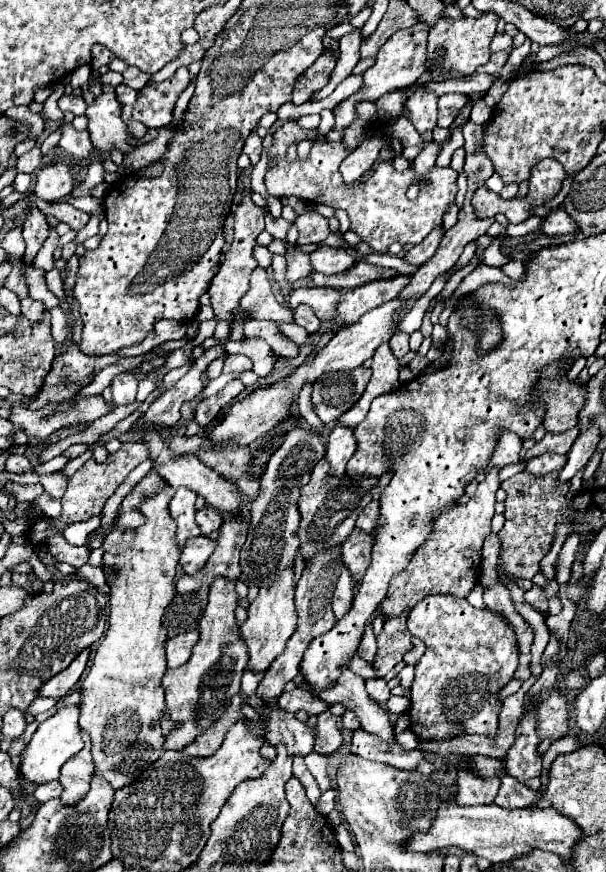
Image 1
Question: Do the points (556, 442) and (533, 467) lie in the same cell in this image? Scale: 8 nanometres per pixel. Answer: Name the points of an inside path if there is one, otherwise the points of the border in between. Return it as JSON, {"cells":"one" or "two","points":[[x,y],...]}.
{"cells":"two","points":[[528,460],[533,459],[533,457],[536,457],[537,455],[542,455],[543,453],[548,452],[555,452],[567,456]]}

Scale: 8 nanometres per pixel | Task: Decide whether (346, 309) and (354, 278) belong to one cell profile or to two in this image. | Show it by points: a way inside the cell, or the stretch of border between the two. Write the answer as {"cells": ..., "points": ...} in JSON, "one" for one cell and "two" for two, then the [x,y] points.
{"cells":"two","points":[[342,292],[347,292],[356,289],[357,287],[365,286],[367,283],[377,282],[378,280],[394,279],[402,275]]}

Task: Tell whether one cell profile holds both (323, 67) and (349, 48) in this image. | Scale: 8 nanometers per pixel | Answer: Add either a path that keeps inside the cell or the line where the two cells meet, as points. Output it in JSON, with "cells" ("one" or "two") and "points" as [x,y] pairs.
{"cells":"two","points":[[314,95],[329,82],[335,70],[337,55]]}

